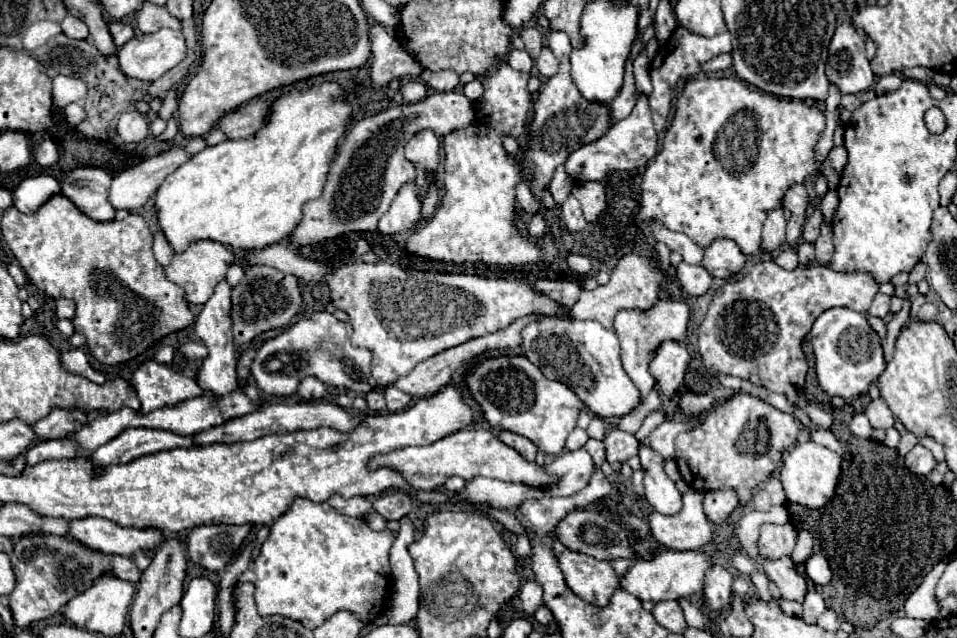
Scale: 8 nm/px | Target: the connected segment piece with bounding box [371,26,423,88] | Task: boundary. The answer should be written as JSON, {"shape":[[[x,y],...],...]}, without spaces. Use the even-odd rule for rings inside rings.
{"shape":[[[371,26],[371,50],[371,78],[377,88],[387,86],[395,78],[411,74],[411,70],[423,68],[397,44],[395,36],[383,26]]]}

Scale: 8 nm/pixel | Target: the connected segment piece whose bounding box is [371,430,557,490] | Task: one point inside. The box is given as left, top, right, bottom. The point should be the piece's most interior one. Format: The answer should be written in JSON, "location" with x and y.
{"location":[468,453]}

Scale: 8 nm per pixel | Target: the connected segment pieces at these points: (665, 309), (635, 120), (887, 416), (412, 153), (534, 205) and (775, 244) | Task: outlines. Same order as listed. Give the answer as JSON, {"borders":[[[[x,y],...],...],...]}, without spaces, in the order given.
{"borders":[[[[659,298],[649,310],[619,310],[613,320],[613,330],[617,332],[621,340],[621,362],[629,378],[635,382],[635,386],[641,390],[641,396],[647,398],[647,394],[655,386],[655,378],[649,372],[649,362],[653,358],[653,352],[665,342],[675,340],[681,342],[687,336],[687,322],[689,322],[689,304],[683,298]]],[[[641,94],[633,112],[627,118],[615,122],[601,140],[581,146],[577,152],[573,152],[573,156],[569,156],[569,160],[565,162],[565,170],[575,182],[603,180],[609,172],[633,170],[633,168],[645,166],[655,156],[655,152],[657,152],[657,132],[655,132],[653,120],[651,120],[647,96]]],[[[883,398],[873,400],[873,402],[865,408],[865,416],[869,418],[869,422],[871,422],[873,428],[883,428],[883,430],[887,430],[887,428],[891,428],[893,422],[895,422],[893,412],[889,410],[889,406],[885,404]]],[[[431,130],[417,132],[407,144],[405,144],[405,158],[415,166],[415,186],[417,186],[417,198],[423,200],[429,190],[429,174],[437,174],[439,166],[439,138]]],[[[521,182],[521,184],[517,186],[517,200],[519,200],[519,204],[523,206],[523,210],[525,210],[527,214],[535,214],[535,212],[543,210],[543,204],[533,196],[531,186],[529,186],[527,182]]],[[[783,208],[773,210],[765,224],[763,224],[763,236],[761,236],[761,248],[759,252],[773,252],[785,242],[785,214]]]]}

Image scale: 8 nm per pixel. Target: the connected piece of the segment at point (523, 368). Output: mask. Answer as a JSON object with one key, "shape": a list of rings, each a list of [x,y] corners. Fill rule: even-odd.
{"shape":[[[499,356],[495,360],[481,362],[469,370],[467,386],[483,408],[489,426],[521,434],[551,456],[563,452],[565,440],[577,426],[577,416],[583,408],[581,400],[577,400],[577,396],[565,388],[565,384],[547,380],[525,356]]]}

